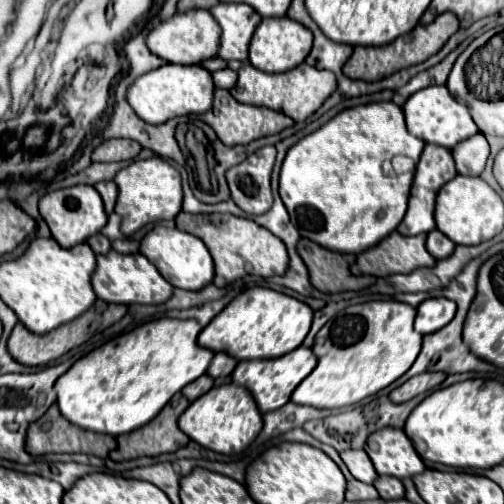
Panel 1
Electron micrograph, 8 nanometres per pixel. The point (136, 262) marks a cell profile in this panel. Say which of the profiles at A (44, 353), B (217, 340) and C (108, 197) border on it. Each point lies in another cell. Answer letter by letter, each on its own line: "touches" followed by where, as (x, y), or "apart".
A: touches (111, 302)
B: apart
C: apart

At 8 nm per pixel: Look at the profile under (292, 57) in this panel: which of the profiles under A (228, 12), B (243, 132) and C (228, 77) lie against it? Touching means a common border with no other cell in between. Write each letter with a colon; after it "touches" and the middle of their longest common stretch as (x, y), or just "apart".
A: touches (251, 39)
B: apart
C: apart

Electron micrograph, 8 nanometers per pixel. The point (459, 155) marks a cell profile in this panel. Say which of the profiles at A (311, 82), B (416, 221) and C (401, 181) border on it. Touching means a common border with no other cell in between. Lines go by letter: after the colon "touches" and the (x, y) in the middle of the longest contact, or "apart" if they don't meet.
A: apart
B: touches (454, 162)
C: apart

